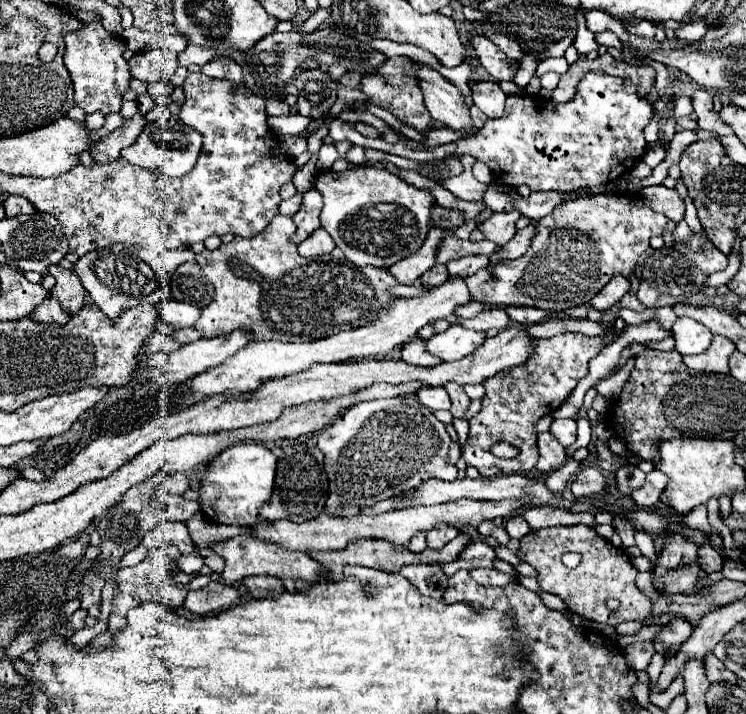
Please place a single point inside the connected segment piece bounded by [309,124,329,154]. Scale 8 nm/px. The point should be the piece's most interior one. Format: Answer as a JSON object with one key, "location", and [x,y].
{"location":[315,140]}

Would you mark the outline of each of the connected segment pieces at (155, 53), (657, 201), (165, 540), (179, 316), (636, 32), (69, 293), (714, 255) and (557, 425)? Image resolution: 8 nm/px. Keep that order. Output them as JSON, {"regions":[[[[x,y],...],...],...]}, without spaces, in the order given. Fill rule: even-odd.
{"regions":[[[[147,50],[139,52],[129,60],[129,68],[133,78],[143,82],[159,82],[171,80],[177,70],[177,52],[171,50]]],[[[649,186],[641,190],[641,198],[651,210],[667,216],[673,222],[679,222],[685,216],[685,202],[673,188]]],[[[163,522],[157,528],[149,530],[141,544],[149,550],[153,548],[161,548],[161,546],[177,546],[181,552],[197,552],[197,548],[193,548],[193,542],[189,538],[187,526],[183,522]]],[[[165,298],[159,308],[159,318],[163,322],[167,322],[169,326],[173,326],[175,330],[193,326],[199,320],[199,314],[201,314],[201,310],[195,304],[179,302],[173,298]]],[[[641,20],[637,24],[625,24],[627,32],[631,32],[633,36],[643,36],[643,38],[653,38],[655,36],[655,24]]],[[[51,266],[49,268],[49,274],[55,276],[57,284],[53,286],[51,294],[59,300],[61,308],[67,312],[67,314],[73,314],[73,312],[79,312],[81,306],[85,304],[85,298],[87,298],[87,292],[85,288],[81,286],[79,278],[75,276],[73,270],[65,270],[63,266]]],[[[713,246],[713,250],[695,252],[695,254],[693,254],[693,264],[699,266],[705,274],[713,274],[713,272],[717,272],[717,270],[725,270],[725,268],[727,268],[727,256],[723,256],[723,252],[719,252],[719,250]]],[[[573,418],[553,420],[551,432],[555,434],[555,438],[557,438],[565,448],[569,448],[569,446],[575,442],[575,438],[577,438],[577,422],[575,422]]]]}

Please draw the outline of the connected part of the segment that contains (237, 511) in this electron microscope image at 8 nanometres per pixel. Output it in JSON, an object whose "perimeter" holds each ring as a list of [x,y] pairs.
{"perimeter":[[[237,444],[227,452],[215,456],[211,468],[201,472],[199,506],[201,512],[215,524],[251,526],[257,520],[257,510],[271,498],[277,458],[261,444]]]}

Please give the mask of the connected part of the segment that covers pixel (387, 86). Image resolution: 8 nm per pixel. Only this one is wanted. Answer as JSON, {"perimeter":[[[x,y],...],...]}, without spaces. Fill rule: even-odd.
{"perimeter":[[[405,56],[385,60],[385,64],[381,68],[377,68],[377,74],[369,74],[363,78],[361,90],[369,96],[371,104],[391,110],[401,122],[405,122],[407,126],[411,126],[415,130],[425,132],[425,128],[431,124],[431,114],[427,112],[427,108],[423,104],[423,92],[419,90],[417,80],[415,80],[415,66]]]}

